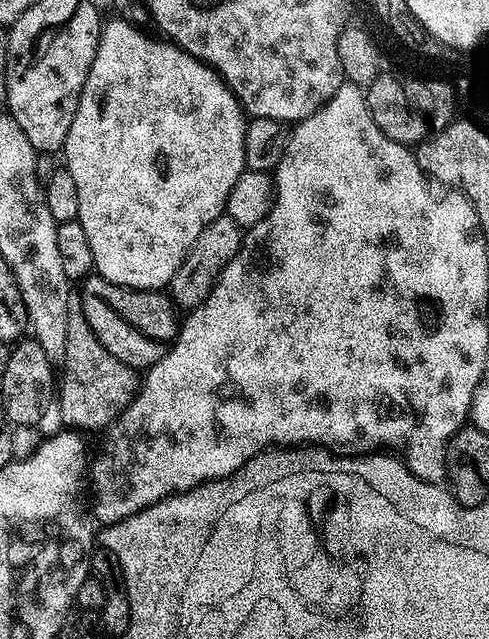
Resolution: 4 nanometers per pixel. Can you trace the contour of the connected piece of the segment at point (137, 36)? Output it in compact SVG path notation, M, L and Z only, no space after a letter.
M119 18L103 21L98 50L94 54L90 74L82 86L74 122L70 122L70 130L66 134L66 142L62 149L62 157L64 156L62 164L68 169L70 178L74 178L74 187L78 190L76 219L80 221L82 230L86 230L86 239L90 241L90 254L94 254L92 267L95 275L123 288L164 290L171 285L178 266L182 266L198 234L202 234L202 230L210 221L225 215L230 190L234 190L234 182L238 182L238 178L246 170L244 167L246 113L236 101L236 95L229 90L224 79L210 65L194 58L189 52L167 39L155 40L154 37L147 36L144 31L143 27Z

